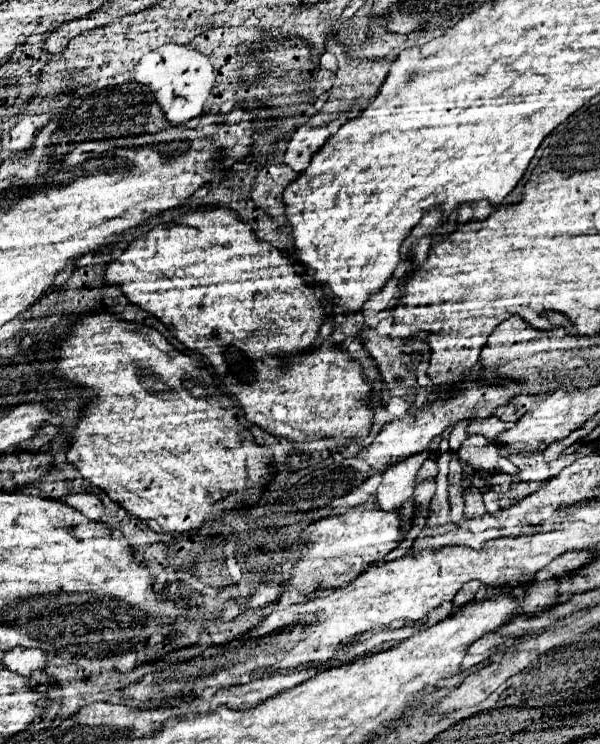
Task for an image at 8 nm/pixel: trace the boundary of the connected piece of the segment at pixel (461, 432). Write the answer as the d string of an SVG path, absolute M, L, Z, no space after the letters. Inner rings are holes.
M460 424L460 426L456 426L456 428L449 431L448 442L450 451L457 452L458 448L460 448L460 444L464 442L464 438L467 438L467 432L465 427L466 425Z

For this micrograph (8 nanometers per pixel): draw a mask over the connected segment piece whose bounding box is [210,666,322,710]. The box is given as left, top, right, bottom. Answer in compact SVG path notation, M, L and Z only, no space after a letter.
M298 668L292 670L288 674L268 674L262 678L254 678L248 684L240 684L240 686L232 686L230 690L218 690L212 700L210 700L210 708L218 708L218 706L228 706L232 710L250 710L262 702L266 702L268 698L274 698L286 690L292 690L294 686L302 684L304 680L320 674L322 668Z

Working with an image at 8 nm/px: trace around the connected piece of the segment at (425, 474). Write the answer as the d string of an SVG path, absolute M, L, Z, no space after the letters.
M428 458L421 466L416 480L419 483L427 478L435 478L437 476L437 472L438 466L436 458Z

